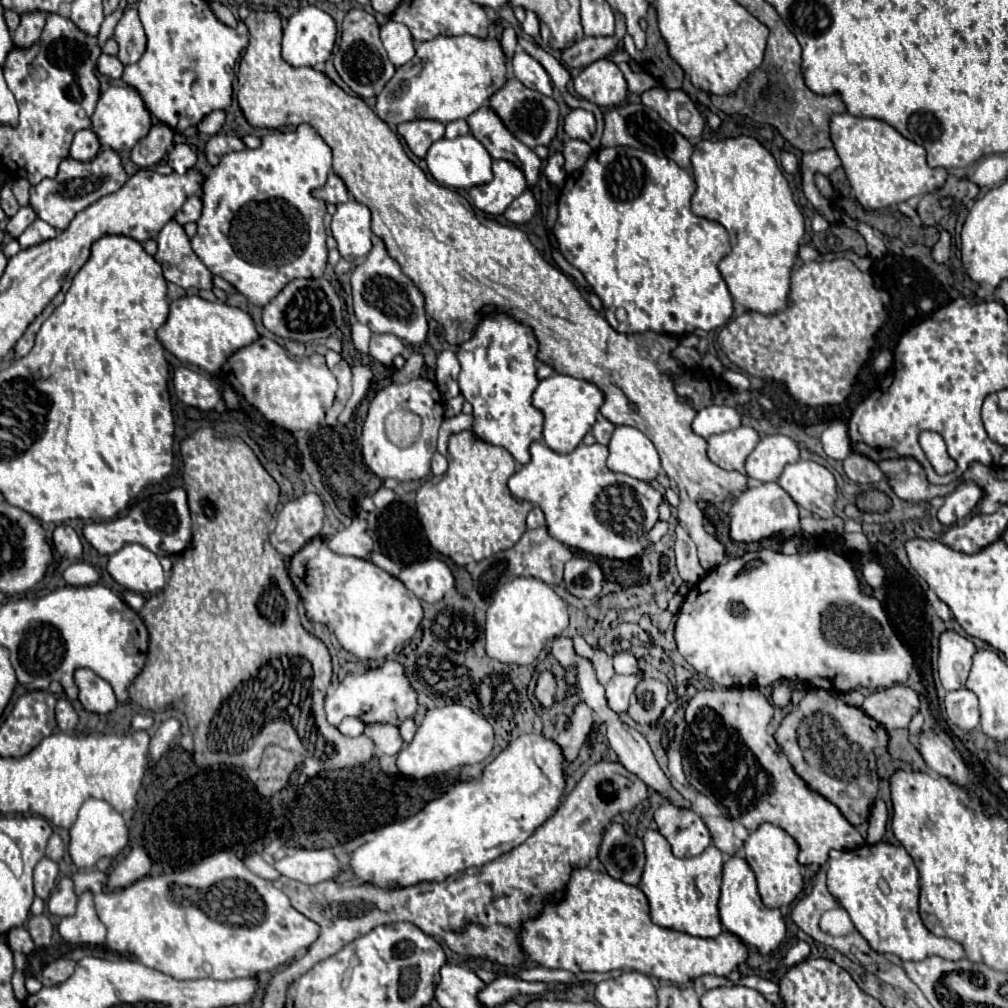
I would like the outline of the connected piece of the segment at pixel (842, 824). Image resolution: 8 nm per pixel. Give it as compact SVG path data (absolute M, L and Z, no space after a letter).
M726 688L726 690L700 690L686 706L686 732L682 742L682 768L688 784L700 794L708 796L722 812L722 816L740 822L750 832L760 824L770 822L786 830L798 844L798 862L800 864L824 864L828 852L834 850L854 850L864 844L860 832L842 816L842 812L826 802L820 794L814 794L802 778L792 770L788 758L782 754L774 736L768 734L768 724L772 720L774 708L764 698L758 688Z

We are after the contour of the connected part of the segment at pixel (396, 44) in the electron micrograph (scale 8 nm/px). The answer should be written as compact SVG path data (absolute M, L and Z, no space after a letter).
M388 20L380 28L380 40L394 66L402 66L414 58L414 42L412 42L406 26L402 26L400 22Z

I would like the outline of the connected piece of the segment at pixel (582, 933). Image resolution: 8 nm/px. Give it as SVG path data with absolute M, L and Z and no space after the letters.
M576 868L566 886L566 896L560 904L544 906L536 920L528 920L522 926L524 952L546 968L562 968L570 972L610 972L610 970L636 970L658 980L686 984L704 974L728 976L734 968L744 964L750 956L750 948L732 932L724 930L718 938L696 938L684 932L660 928L650 920L650 906L644 892L638 886L624 884L610 878L606 872L592 872L590 868Z

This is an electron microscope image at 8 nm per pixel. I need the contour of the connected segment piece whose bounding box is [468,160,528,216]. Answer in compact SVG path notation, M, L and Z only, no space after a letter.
M494 160L492 174L494 178L490 182L472 186L468 194L478 210L500 216L504 214L506 206L510 206L510 202L528 188L528 184L524 172L508 160Z

